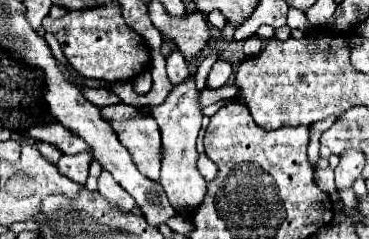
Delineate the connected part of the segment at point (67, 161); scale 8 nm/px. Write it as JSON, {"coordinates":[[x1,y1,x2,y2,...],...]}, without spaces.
{"coordinates":[[81,152,81,154,75,154,75,156,61,156,59,162,57,162,57,168,69,180,85,184,87,176,89,176,91,162,93,162,91,154,89,152]]}

